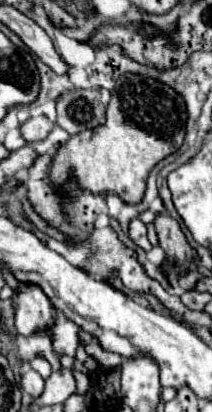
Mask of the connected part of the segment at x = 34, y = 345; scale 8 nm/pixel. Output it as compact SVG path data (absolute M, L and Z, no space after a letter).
M16 334L16 354L22 364L30 364L32 358L44 358L50 362L52 370L60 370L60 356L52 348L52 340L46 334L34 334L34 336L20 336Z

